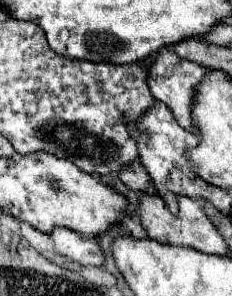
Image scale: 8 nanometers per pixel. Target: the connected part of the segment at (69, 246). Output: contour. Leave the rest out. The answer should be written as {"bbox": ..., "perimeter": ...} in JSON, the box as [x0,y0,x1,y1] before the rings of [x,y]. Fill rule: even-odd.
{"bbox":[49,229,105,267],"perimeter":[[[55,229],[49,233],[57,253],[61,253],[65,259],[77,263],[77,265],[95,265],[101,267],[105,261],[105,253],[99,247],[99,243],[93,237],[69,231],[69,229]]]}

